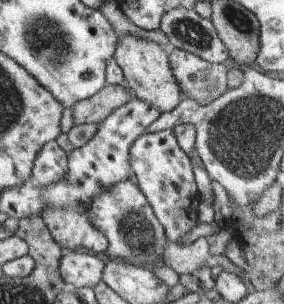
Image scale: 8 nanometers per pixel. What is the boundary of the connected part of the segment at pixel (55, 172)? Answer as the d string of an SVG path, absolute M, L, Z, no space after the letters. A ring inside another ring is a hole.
M51 140L37 156L34 165L33 178L30 185L36 188L46 188L53 182L65 177L68 170L68 152L61 149L61 145Z

